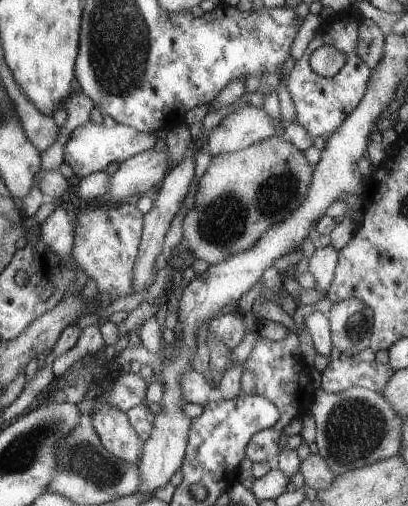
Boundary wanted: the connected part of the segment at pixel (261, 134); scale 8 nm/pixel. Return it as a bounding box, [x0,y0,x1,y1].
[183,104,276,157]

